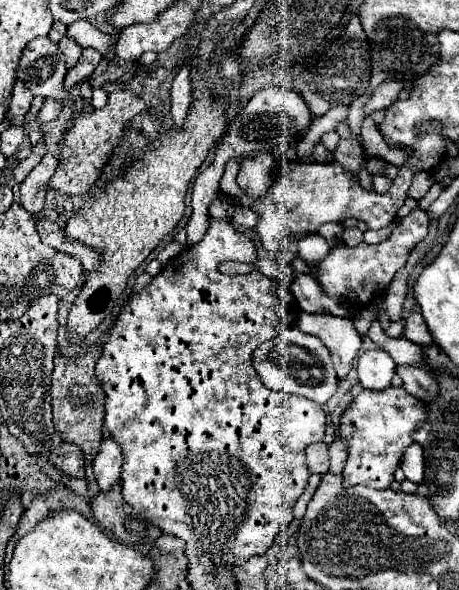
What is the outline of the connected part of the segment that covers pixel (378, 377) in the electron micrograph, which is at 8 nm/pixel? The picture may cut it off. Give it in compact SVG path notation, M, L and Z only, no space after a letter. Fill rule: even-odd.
M367 350L357 358L357 374L359 374L359 384L369 390L383 390L391 386L391 378L395 376L395 362L389 352L385 350Z

